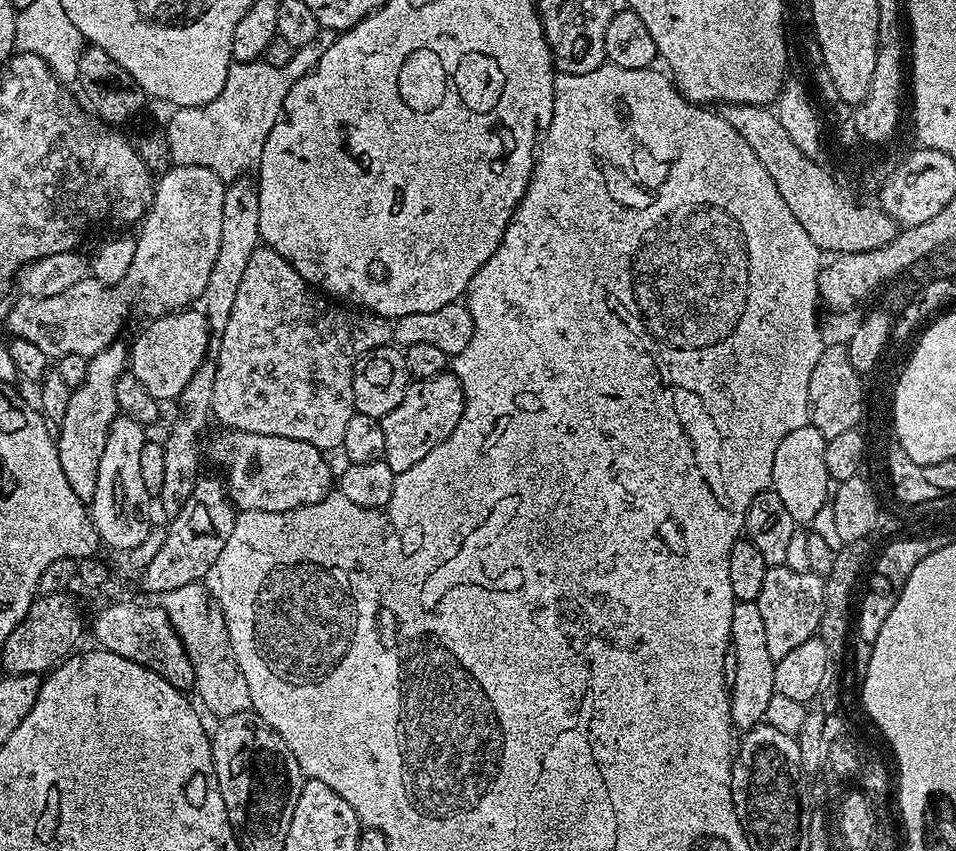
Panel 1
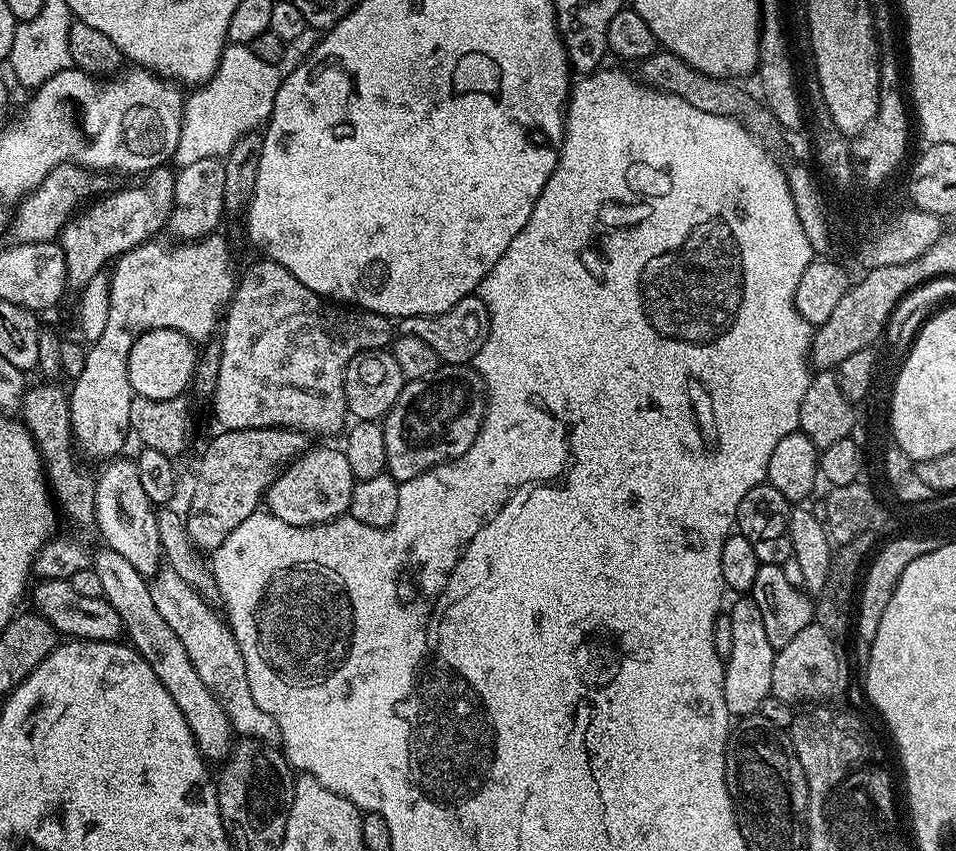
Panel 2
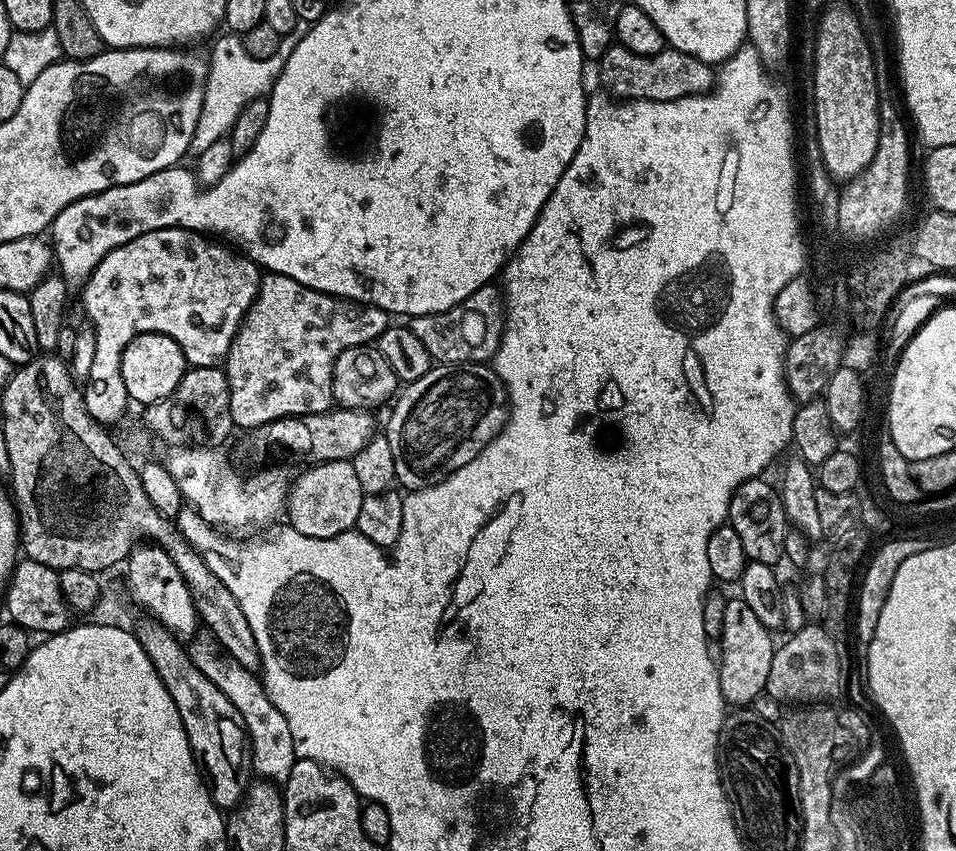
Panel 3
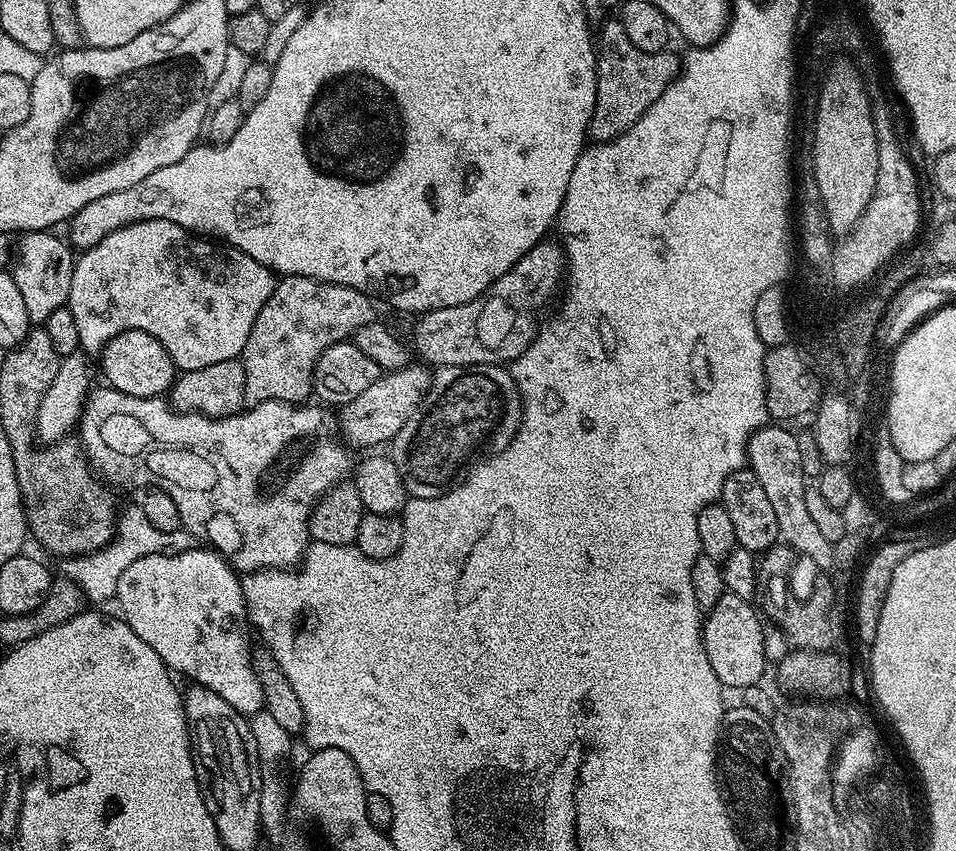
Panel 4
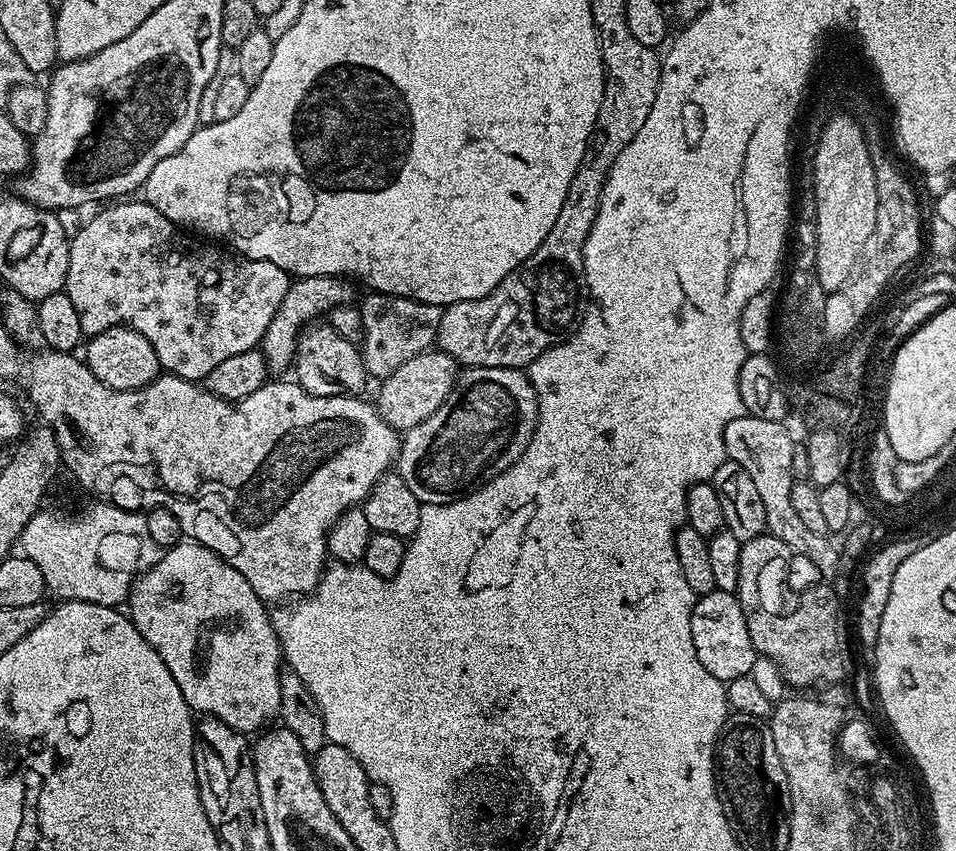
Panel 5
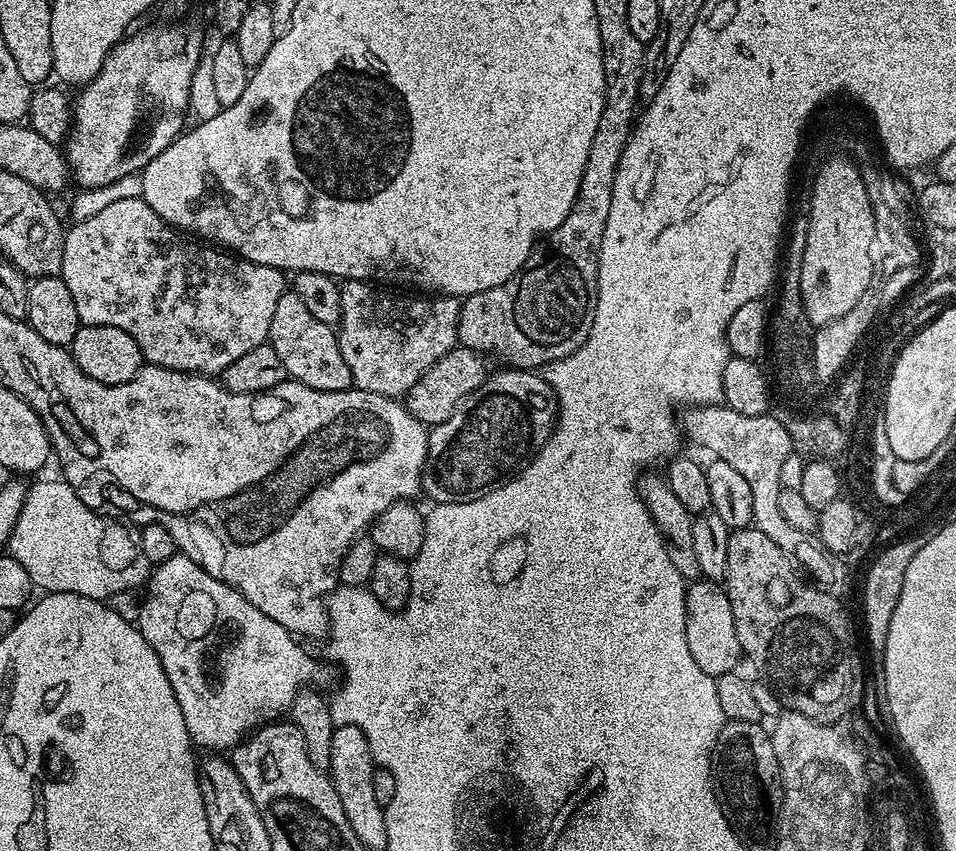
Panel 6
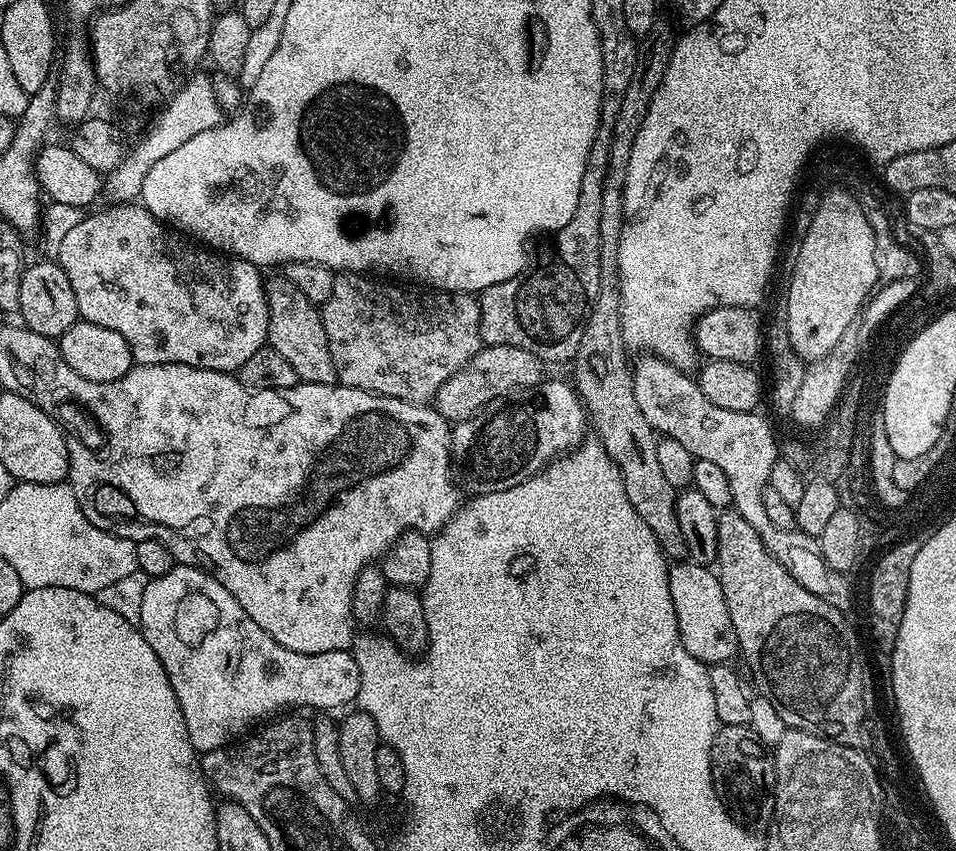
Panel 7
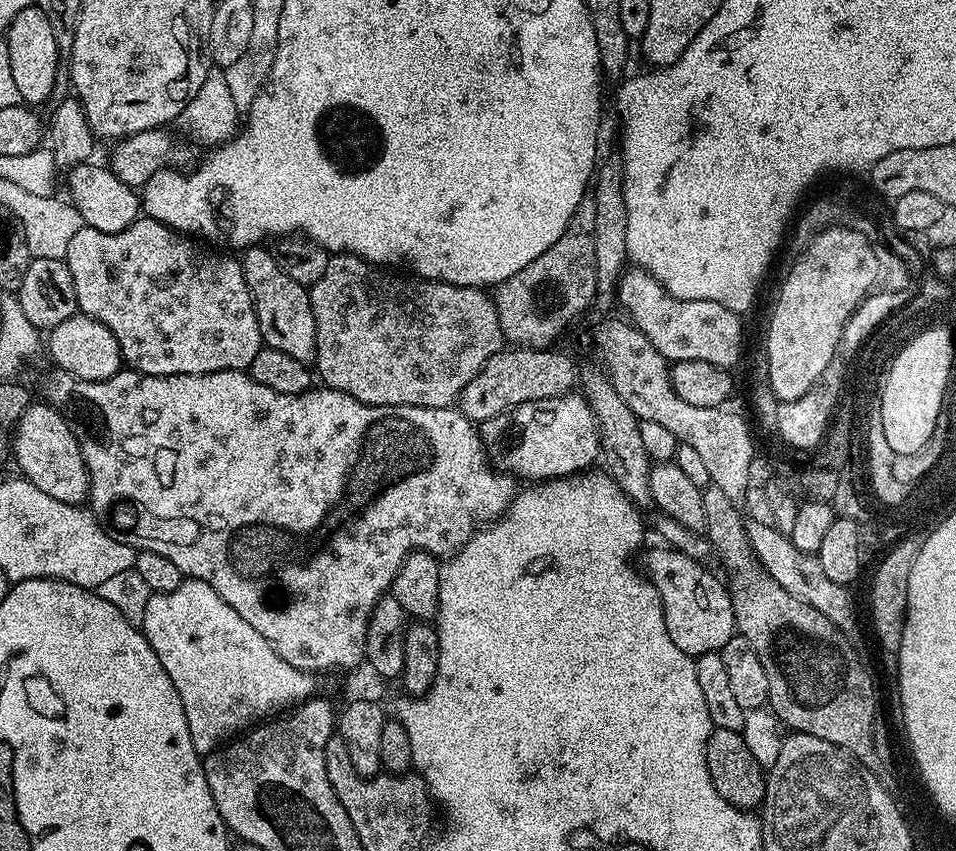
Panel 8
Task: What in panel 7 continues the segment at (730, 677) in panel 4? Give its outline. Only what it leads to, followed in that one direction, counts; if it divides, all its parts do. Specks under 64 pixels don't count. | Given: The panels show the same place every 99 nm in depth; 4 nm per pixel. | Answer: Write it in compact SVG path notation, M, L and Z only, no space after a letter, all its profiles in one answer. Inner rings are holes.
M676 562L669 567L668 581L670 582L670 602L674 602L674 614L677 618L678 634L682 638L682 646L694 654L706 665L723 664L731 661L738 652L734 622L730 622L730 610L726 610L726 598L722 594L720 577L711 567L691 562Z

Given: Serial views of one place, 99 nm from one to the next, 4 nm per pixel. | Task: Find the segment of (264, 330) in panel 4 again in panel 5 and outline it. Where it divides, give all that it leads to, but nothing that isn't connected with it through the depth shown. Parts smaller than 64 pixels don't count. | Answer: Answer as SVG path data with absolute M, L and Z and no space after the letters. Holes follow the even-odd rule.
M301 276L293 279L286 290L286 298L282 298L282 306L278 306L278 314L274 314L270 326L266 326L266 334L262 341L262 351L268 371L272 374L284 374L293 367L296 351L301 342L301 333L319 318L327 317L338 306L351 305L353 281L339 276Z

